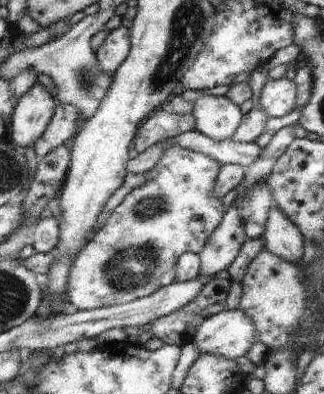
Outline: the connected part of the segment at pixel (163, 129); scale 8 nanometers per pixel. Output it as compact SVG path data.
M167 107L158 108L144 122L141 122L134 148L139 153L144 153L161 141L170 140L190 130L197 130L192 113L175 114Z

